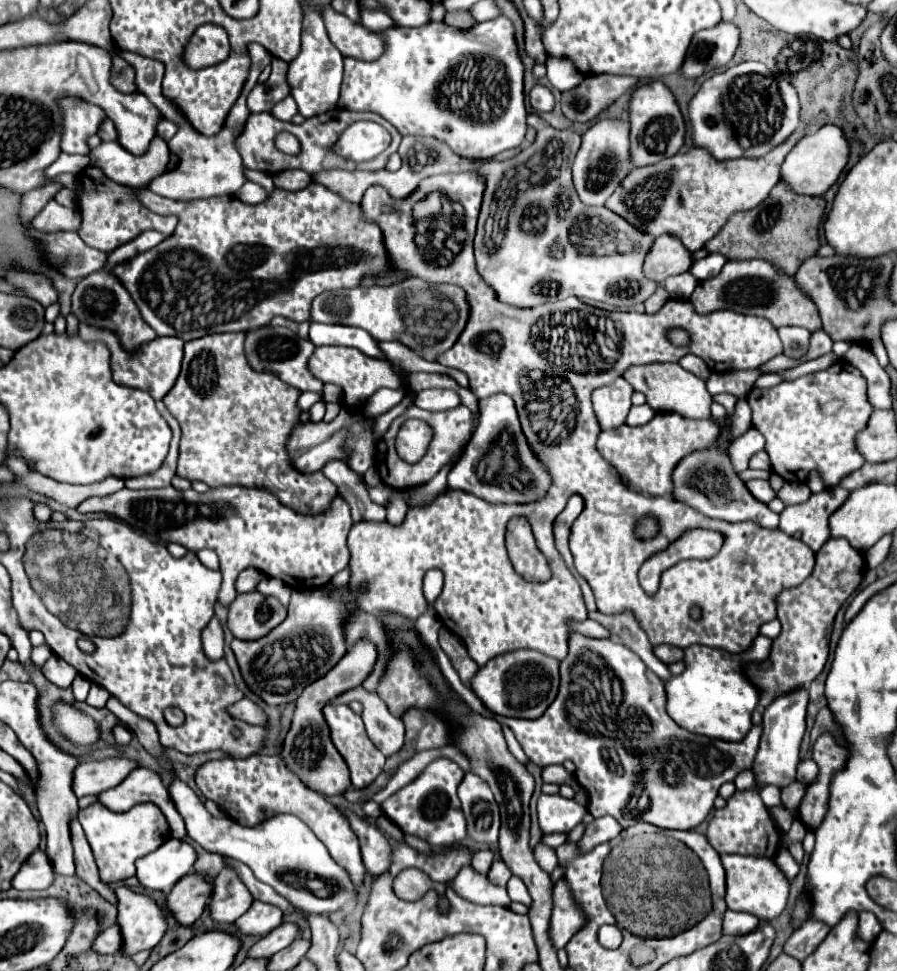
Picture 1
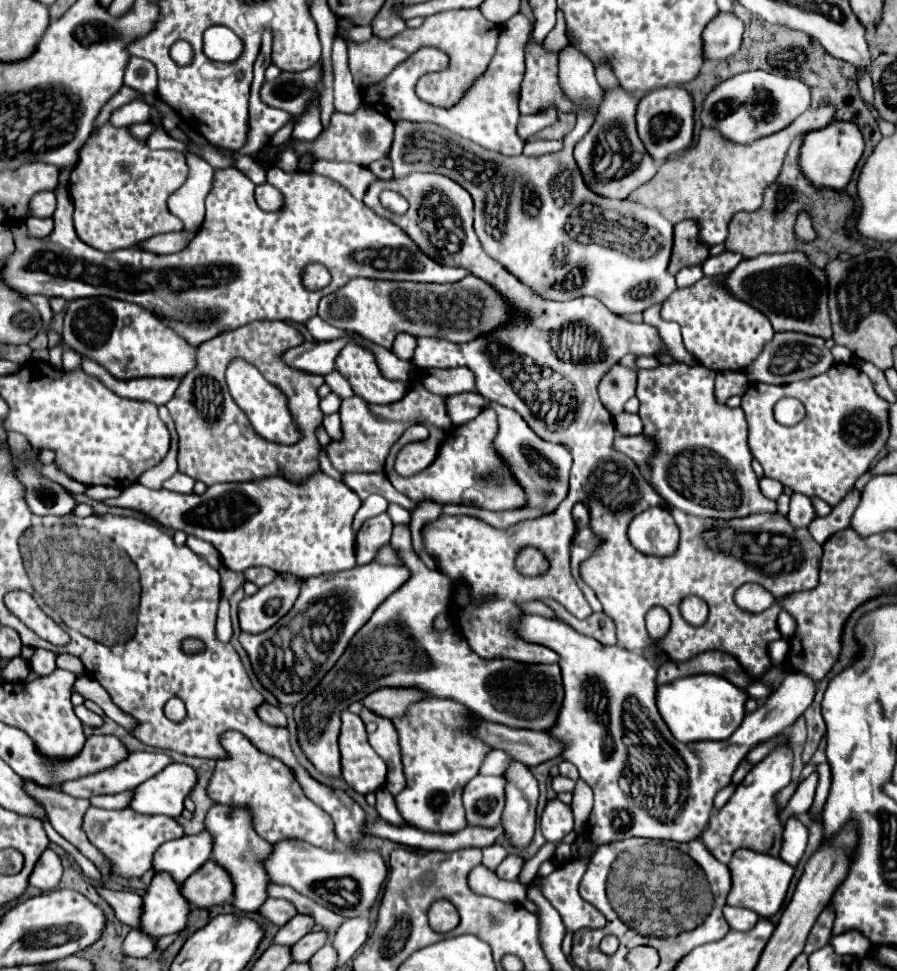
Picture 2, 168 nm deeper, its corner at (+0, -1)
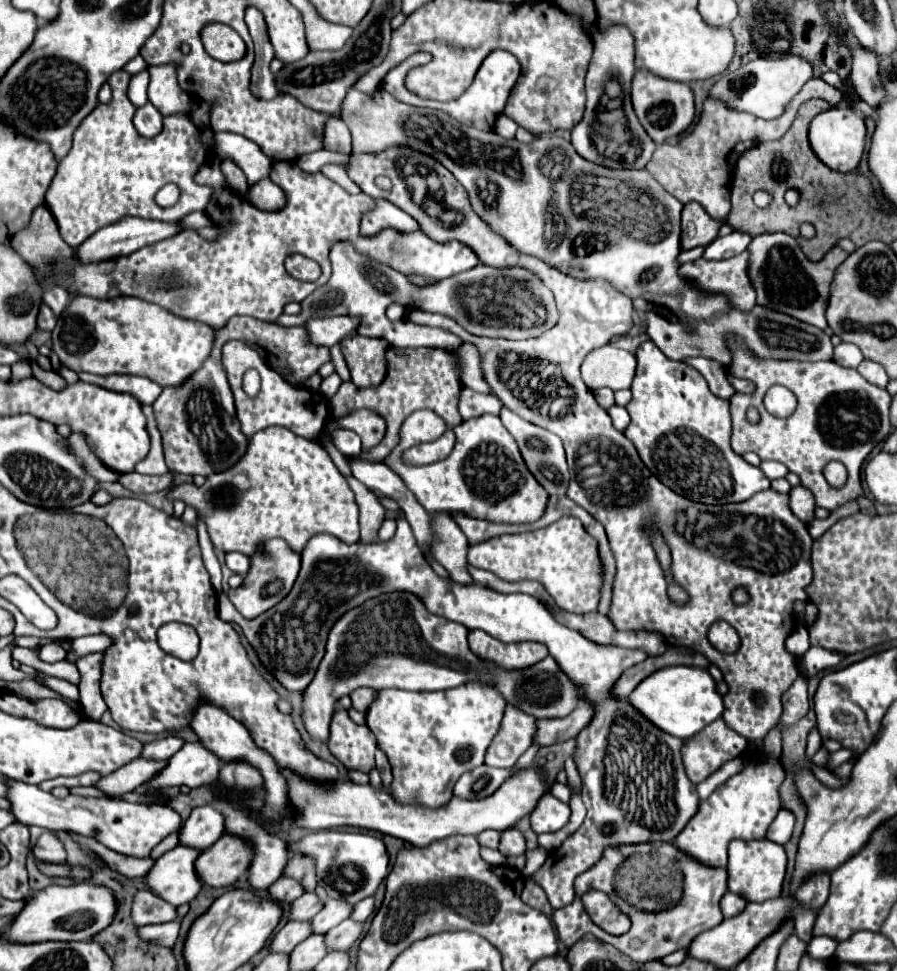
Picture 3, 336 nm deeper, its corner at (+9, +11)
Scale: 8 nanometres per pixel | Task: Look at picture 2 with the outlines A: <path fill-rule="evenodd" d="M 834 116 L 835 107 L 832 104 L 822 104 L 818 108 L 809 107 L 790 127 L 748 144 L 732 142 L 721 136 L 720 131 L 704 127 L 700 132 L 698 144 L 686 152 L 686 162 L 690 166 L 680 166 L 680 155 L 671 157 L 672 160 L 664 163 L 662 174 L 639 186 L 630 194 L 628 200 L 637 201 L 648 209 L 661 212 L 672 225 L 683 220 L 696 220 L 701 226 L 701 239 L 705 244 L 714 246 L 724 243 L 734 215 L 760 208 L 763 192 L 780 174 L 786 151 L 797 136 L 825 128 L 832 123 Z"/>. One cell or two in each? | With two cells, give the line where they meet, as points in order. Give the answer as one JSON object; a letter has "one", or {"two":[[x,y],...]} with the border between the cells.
{"A":"one"}

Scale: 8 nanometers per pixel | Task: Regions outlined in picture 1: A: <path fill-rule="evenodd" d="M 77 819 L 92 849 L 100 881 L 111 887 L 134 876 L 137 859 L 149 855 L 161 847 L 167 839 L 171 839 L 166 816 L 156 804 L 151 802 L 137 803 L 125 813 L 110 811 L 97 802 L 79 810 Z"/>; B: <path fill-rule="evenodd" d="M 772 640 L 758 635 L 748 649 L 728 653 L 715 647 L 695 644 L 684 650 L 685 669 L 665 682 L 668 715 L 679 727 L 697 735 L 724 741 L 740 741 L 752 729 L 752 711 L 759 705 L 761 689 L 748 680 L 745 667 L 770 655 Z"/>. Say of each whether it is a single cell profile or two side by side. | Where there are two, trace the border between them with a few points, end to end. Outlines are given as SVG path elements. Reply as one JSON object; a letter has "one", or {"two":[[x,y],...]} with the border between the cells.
{"A":"one","B":"one"}

